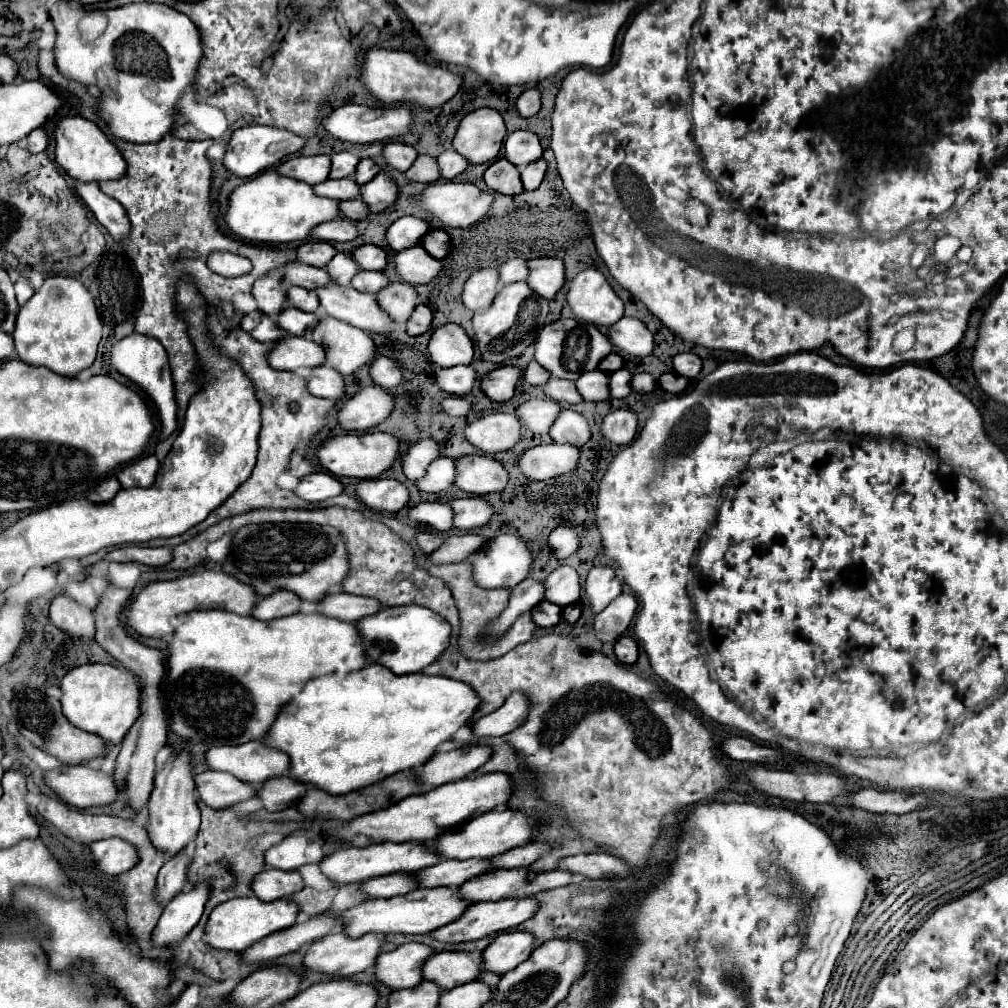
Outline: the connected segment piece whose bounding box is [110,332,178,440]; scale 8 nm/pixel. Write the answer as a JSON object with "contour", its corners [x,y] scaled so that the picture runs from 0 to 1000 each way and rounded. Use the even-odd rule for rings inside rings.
{"contour":[[[133,329],[133,331],[117,337],[111,343],[109,359],[121,373],[131,377],[137,385],[141,385],[147,391],[147,395],[153,399],[153,403],[157,407],[157,413],[159,413],[159,421],[161,421],[159,437],[165,437],[175,427],[175,407],[177,407],[175,397],[173,397],[173,383],[171,383],[171,373],[169,373],[165,347],[159,343],[157,337]]]}

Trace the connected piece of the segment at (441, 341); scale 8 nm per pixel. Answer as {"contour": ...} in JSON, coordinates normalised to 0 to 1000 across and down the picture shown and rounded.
{"contour":[[[440,321],[429,329],[425,339],[425,353],[437,365],[448,365],[454,361],[466,361],[470,343],[458,323]]]}

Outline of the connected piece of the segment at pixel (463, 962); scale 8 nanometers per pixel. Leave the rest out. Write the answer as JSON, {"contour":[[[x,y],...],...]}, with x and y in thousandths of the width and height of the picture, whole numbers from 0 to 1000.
{"contour":[[[435,944],[419,958],[419,970],[431,974],[438,982],[448,982],[458,974],[468,974],[478,962],[476,946],[466,944]]]}

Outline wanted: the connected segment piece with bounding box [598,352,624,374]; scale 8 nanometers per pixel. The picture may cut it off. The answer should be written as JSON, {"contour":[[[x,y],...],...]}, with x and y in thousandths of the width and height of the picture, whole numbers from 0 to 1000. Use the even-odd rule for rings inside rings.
{"contour":[[[603,351],[601,355],[597,355],[595,357],[595,361],[593,361],[593,367],[597,367],[597,369],[601,369],[601,371],[607,371],[609,367],[613,367],[613,365],[601,365],[601,363],[619,363],[619,359],[617,359],[617,355],[613,353],[613,351]]]}

